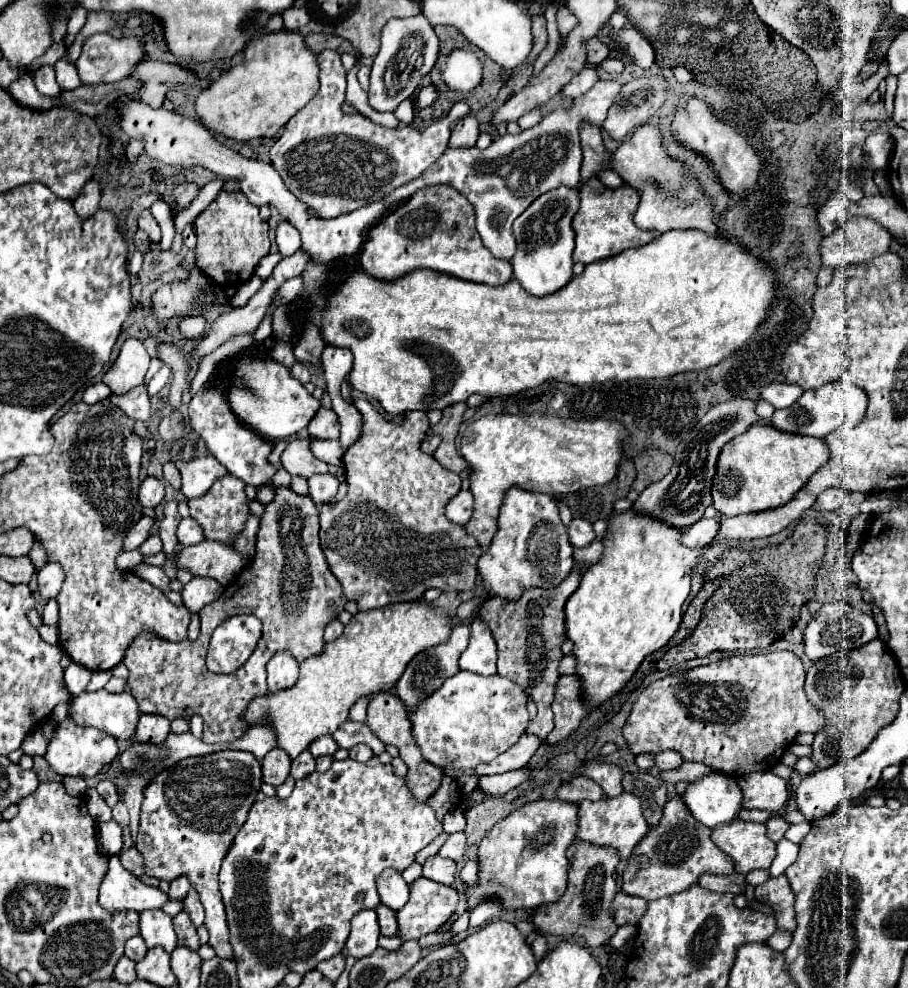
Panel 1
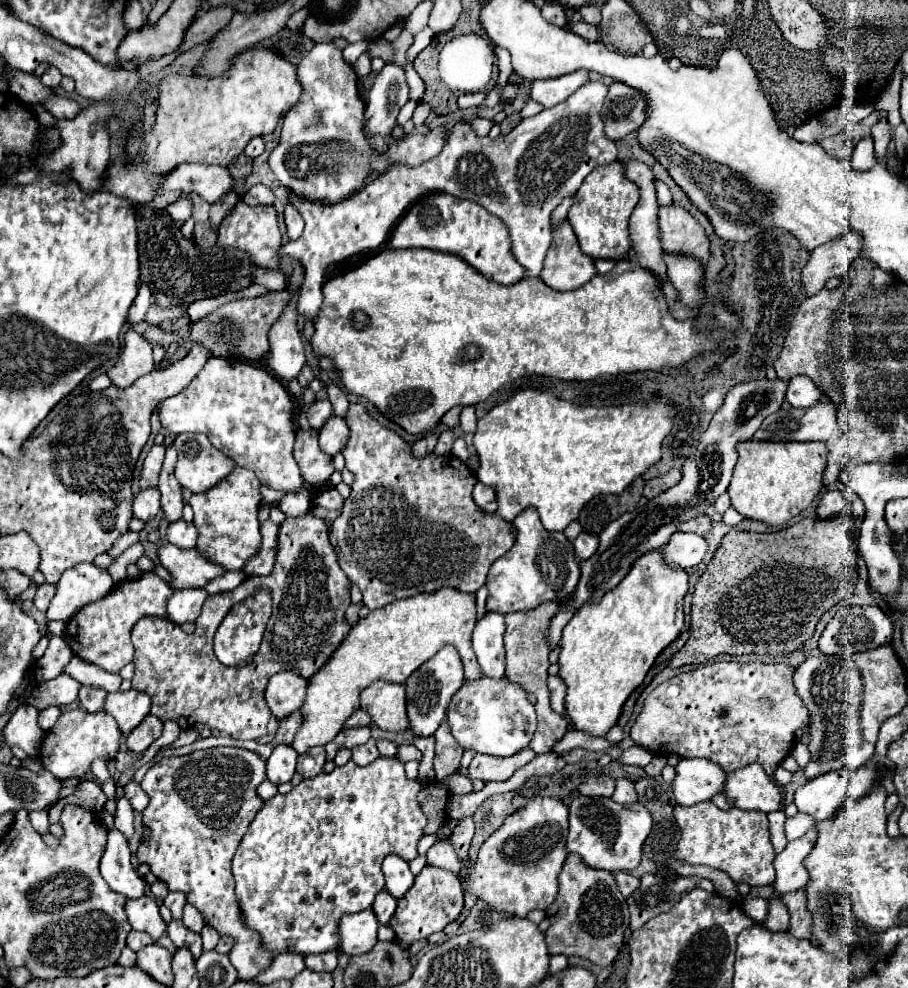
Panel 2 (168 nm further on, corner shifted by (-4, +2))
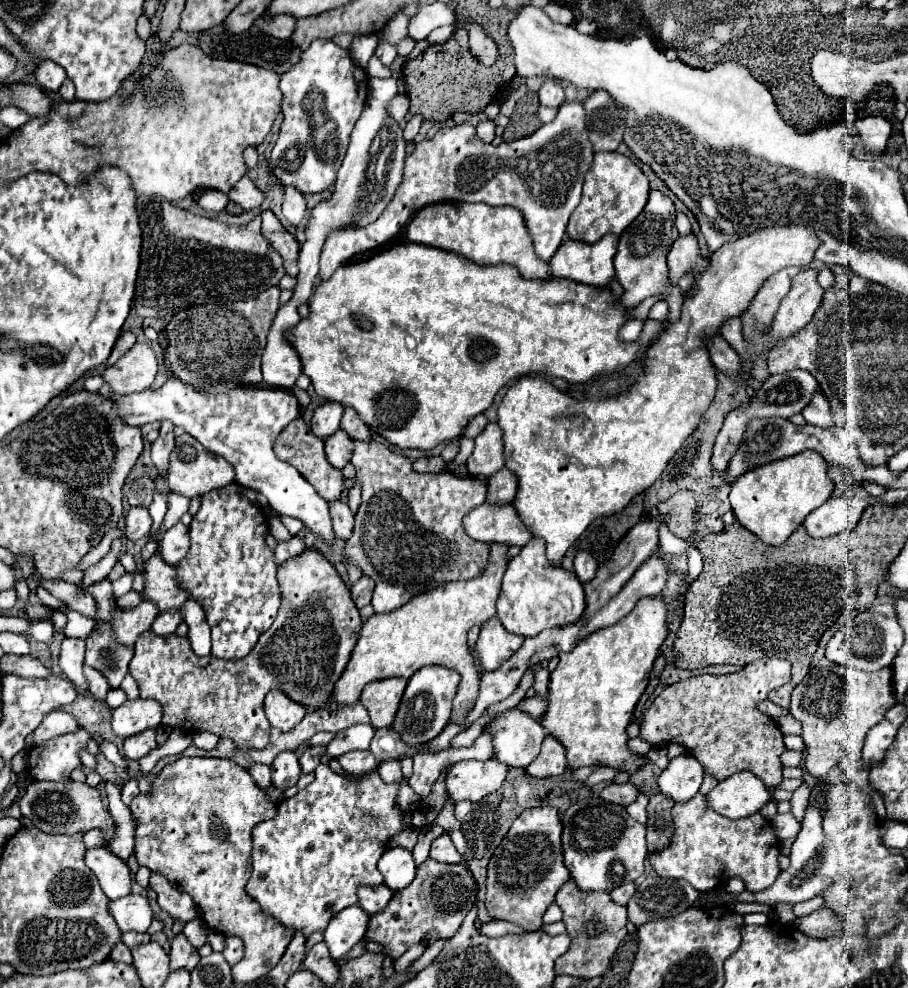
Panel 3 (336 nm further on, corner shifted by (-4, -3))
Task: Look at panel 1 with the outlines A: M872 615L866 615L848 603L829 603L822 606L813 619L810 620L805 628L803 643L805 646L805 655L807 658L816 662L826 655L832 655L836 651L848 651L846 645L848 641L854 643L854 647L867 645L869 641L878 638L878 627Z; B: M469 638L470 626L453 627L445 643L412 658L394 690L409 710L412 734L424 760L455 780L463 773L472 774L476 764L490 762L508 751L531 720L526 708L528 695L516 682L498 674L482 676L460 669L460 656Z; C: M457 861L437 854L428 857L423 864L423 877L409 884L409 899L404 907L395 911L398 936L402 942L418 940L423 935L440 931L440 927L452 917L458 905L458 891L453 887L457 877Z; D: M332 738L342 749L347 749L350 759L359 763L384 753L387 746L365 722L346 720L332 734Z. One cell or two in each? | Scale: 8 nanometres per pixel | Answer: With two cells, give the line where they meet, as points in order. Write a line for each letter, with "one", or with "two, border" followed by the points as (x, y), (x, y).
A: one
B: two, border (461, 670), (450, 676), (414, 709), (409, 710)
C: two, border (423, 876), (438, 882), (452, 886)
D: two, border (347, 750), (353, 744), (363, 743), (372, 751), (374, 756)

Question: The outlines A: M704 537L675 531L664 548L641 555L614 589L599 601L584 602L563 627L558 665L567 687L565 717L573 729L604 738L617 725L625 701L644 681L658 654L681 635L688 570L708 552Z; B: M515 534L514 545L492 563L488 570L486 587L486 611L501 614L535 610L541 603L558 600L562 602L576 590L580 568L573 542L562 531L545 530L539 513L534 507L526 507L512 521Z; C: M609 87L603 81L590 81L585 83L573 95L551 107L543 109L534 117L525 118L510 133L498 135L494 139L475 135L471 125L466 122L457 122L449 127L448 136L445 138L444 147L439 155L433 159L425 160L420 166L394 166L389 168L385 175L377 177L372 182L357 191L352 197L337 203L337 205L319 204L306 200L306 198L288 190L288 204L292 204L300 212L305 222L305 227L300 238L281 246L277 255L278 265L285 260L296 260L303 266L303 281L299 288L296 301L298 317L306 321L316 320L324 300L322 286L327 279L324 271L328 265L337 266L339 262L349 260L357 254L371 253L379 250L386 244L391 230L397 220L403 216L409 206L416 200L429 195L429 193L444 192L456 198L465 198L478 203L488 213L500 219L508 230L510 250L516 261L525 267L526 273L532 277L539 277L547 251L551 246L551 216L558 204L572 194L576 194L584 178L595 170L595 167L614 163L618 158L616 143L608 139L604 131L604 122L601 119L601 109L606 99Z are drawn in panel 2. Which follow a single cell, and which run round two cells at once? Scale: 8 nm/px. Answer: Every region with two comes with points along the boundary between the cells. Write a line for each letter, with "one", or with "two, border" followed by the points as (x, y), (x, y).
A: two, border (662, 549), (663, 559), (666, 562), (671, 566), (681, 566), (687, 571)
B: one
C: one

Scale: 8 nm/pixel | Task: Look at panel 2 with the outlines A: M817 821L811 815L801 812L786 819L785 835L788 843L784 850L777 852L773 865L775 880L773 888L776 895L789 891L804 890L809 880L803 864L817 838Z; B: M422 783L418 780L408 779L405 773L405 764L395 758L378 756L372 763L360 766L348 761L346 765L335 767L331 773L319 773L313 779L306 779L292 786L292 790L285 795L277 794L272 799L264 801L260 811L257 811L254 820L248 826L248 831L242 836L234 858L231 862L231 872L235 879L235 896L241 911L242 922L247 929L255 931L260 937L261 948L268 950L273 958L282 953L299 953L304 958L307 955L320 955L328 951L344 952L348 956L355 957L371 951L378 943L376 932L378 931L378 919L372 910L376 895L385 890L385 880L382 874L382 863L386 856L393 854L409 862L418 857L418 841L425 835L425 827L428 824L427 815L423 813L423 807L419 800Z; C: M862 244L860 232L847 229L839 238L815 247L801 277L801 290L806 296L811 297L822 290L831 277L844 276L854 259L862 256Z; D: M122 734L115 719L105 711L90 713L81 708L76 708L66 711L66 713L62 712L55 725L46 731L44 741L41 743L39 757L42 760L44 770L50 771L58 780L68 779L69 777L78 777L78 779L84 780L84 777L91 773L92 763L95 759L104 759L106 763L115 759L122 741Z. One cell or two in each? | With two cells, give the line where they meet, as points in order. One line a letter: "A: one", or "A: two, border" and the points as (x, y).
A: two, border (815, 829), (810, 829), (798, 838), (788, 841)
B: two, border (371, 908), (346, 913), (340, 919), (339, 949)
C: one
D: one

